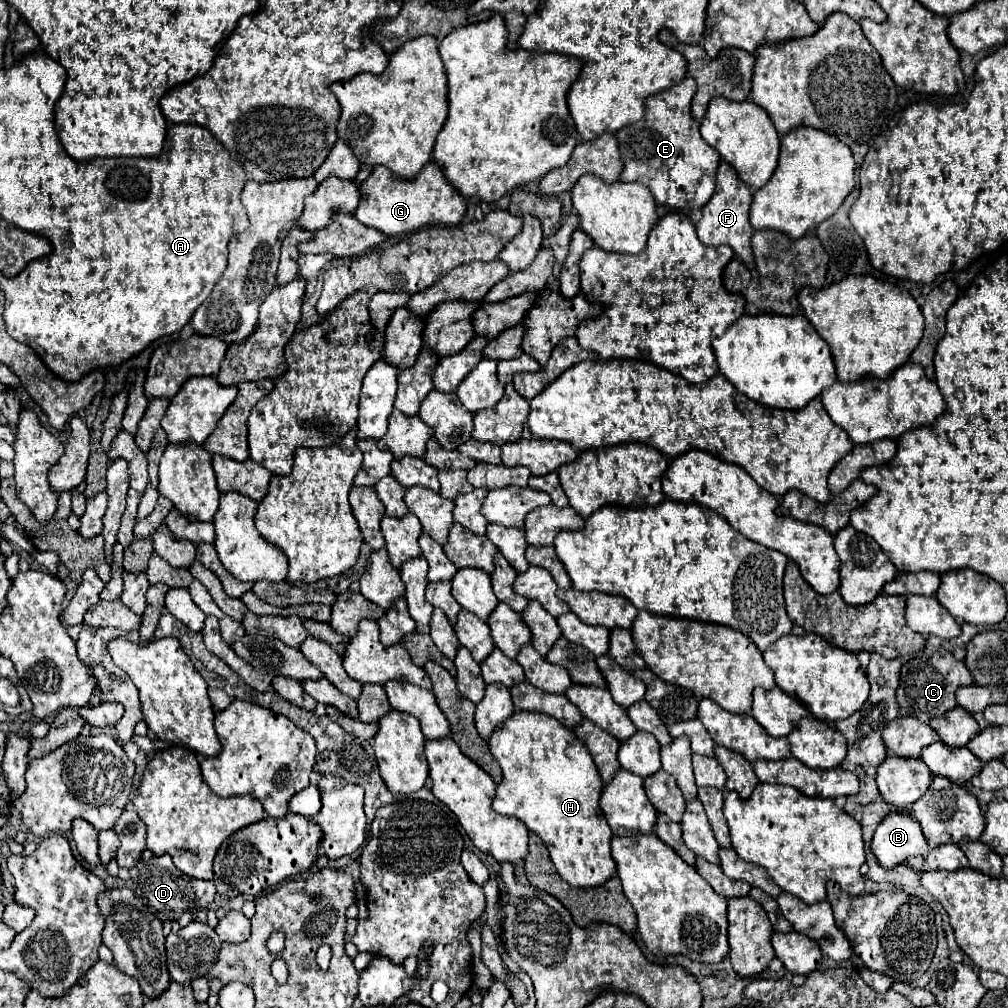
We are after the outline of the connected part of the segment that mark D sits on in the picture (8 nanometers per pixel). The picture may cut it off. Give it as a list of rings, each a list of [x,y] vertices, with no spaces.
[[[154,856],[148,862],[138,862],[134,868],[130,868],[130,876],[134,882],[136,898],[162,922],[176,920],[184,926],[194,920],[194,914],[200,908],[204,908],[206,904],[212,904],[216,896],[214,882],[186,876],[172,864],[170,856]]]

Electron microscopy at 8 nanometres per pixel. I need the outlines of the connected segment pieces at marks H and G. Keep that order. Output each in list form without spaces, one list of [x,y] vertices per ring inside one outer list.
[[[514,712],[492,732],[488,746],[502,768],[502,782],[496,788],[492,808],[498,814],[516,816],[530,832],[536,832],[546,844],[558,874],[570,886],[590,888],[606,882],[606,878],[616,872],[616,866],[610,856],[612,830],[598,806],[602,780],[598,778],[598,770],[590,754],[586,754],[586,746],[582,746],[582,742],[574,738],[574,732],[562,728],[556,718],[548,718],[546,714]]]
[[[430,160],[420,170],[420,174],[416,174],[410,180],[398,178],[394,172],[386,170],[386,166],[374,166],[372,174],[368,176],[366,182],[362,182],[360,190],[362,190],[362,202],[354,212],[354,218],[360,220],[364,226],[384,232],[386,236],[408,234],[424,226],[436,226],[436,224],[454,226],[460,224],[466,214],[466,200],[446,180],[446,176],[442,174],[440,166],[434,160]]]

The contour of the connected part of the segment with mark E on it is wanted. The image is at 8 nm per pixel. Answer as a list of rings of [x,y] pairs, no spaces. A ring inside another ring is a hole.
[[[694,78],[654,94],[646,100],[646,112],[640,122],[622,128],[616,138],[624,160],[622,182],[642,182],[650,188],[654,200],[676,210],[702,208],[714,194],[714,178],[720,154],[700,136],[700,124],[690,114],[690,102],[696,94]]]

